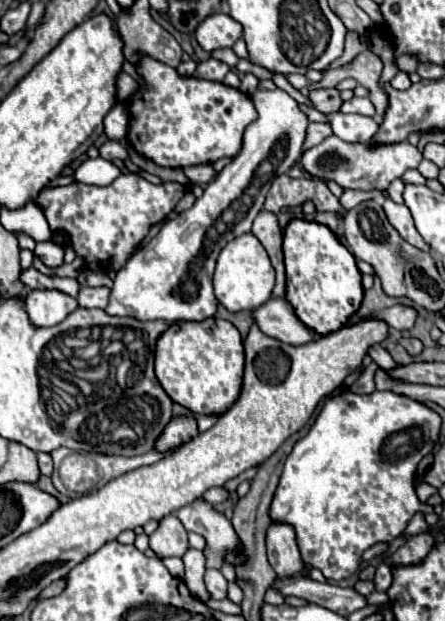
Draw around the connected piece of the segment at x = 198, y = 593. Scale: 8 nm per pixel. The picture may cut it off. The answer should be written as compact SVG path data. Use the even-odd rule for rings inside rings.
M188 549L182 559L184 559L184 565L186 565L184 583L188 585L188 589L192 591L192 595L196 599L206 601L208 599L208 591L204 587L204 561L206 561L206 557L198 555L198 553L190 555L190 549Z

